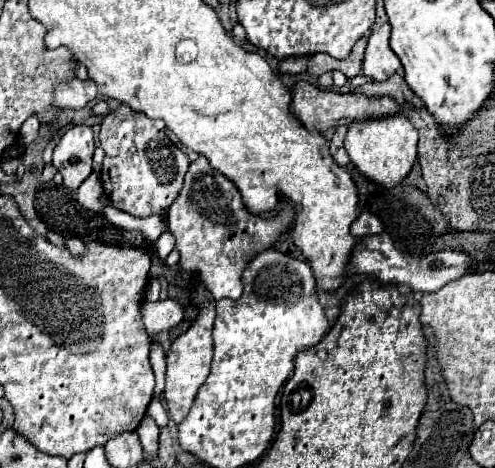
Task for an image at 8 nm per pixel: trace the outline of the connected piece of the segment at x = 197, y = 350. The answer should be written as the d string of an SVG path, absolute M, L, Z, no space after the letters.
M205 304L199 312L197 322L191 326L191 330L187 330L183 336L179 336L175 340L175 344L171 346L169 356L167 356L167 410L169 410L169 416L177 424L189 414L189 408L191 408L201 384L209 376L209 364L211 364L211 356L213 356L213 346L211 346L213 316L215 316L213 304Z

